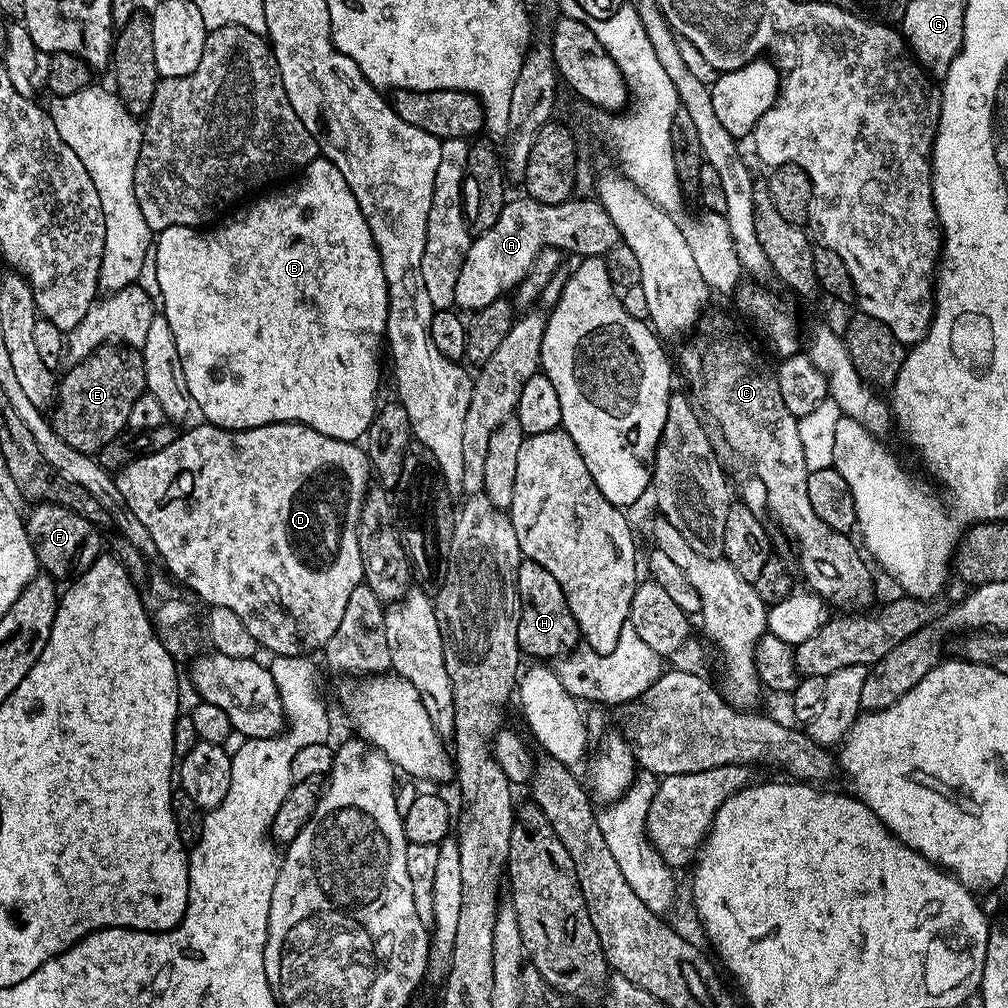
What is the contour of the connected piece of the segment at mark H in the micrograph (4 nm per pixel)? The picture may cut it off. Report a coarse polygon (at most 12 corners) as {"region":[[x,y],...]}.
{"region":[[521,559],[518,642],[552,662],[580,627],[554,574]]}

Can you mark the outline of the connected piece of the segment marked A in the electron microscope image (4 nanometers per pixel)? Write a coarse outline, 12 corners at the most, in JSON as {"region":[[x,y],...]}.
{"region":[[509,199],[468,247],[454,305],[507,297],[544,249],[606,254],[599,199]]}

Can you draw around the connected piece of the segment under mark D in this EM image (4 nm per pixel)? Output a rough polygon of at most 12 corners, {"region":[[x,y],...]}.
{"region":[[200,422],[115,473],[272,656],[364,579],[367,451]]}

